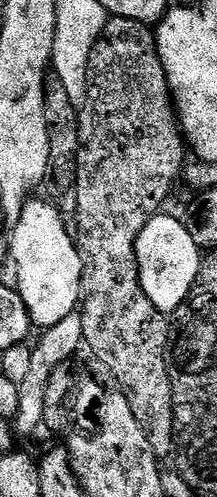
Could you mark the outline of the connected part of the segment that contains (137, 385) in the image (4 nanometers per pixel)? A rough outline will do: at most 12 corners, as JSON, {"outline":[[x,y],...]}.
{"outline":[[109,18],[79,108],[82,327],[157,460],[170,323],[142,229],[186,166],[147,23]]}

